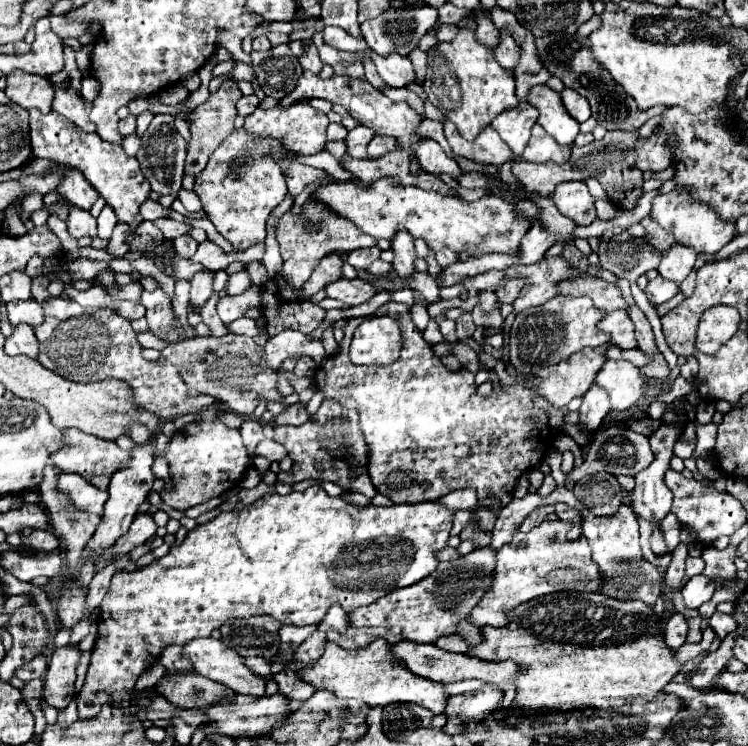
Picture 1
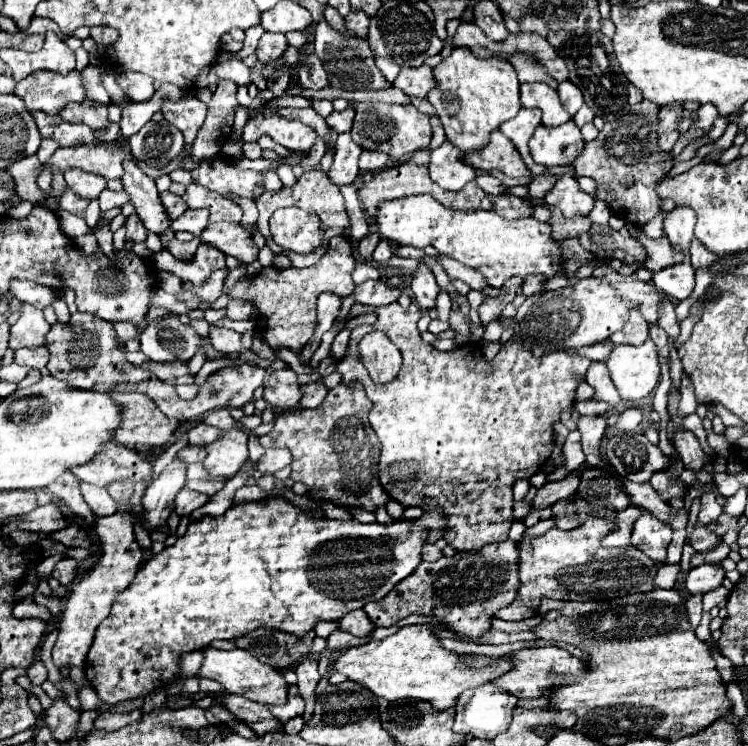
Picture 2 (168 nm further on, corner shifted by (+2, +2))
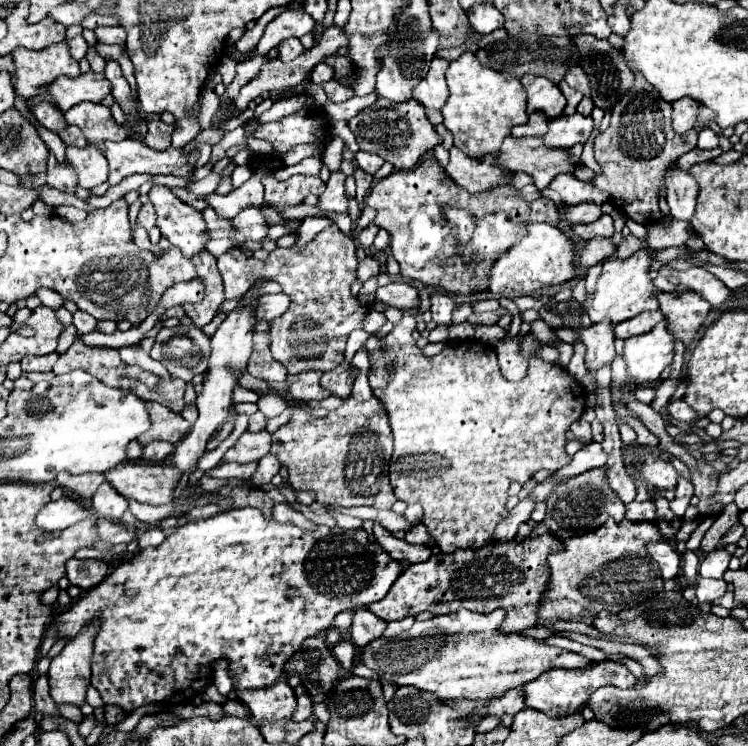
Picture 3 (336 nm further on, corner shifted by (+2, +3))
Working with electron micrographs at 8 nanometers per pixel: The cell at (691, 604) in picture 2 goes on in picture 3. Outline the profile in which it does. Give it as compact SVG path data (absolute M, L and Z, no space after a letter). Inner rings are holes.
M698 580L696 582L696 598L698 602L712 602L716 598L720 598L726 592L726 582L724 580Z

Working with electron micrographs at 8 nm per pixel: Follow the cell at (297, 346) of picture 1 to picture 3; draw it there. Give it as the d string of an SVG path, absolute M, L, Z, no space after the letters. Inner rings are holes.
M80 338L74 340L74 344L58 356L58 362L54 364L52 372L54 374L66 374L66 372L72 372L72 370L86 370L88 374L96 376L100 382L104 382L106 386L110 388L120 388L120 390L130 390L134 392L138 398L142 400L154 400L154 402L160 402L164 406L168 406L170 410L174 412L182 412L184 408L184 386L186 382L180 380L180 378L172 378L172 380L162 380L150 372L144 372L142 368L138 366L128 366L120 360L120 354L118 350L114 348L96 348L96 346L84 346L84 342L80 342Z

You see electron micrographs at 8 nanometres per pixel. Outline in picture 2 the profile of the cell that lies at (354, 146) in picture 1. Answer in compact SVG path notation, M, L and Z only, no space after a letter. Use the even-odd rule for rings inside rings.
M340 133L338 135L334 163L328 171L328 177L334 185L348 185L356 179L360 153L362 153L362 147L352 141L350 133Z

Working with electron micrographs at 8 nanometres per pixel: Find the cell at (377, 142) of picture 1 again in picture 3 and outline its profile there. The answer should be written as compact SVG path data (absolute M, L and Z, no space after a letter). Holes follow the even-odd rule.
M356 152L354 158L356 158L358 166L360 166L364 172L368 172L368 174L374 174L374 172L384 164L384 160L382 160L380 156L368 154L368 152Z

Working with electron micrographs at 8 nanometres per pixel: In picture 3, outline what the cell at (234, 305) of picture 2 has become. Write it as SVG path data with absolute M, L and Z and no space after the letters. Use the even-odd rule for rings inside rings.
M280 292L280 294L264 294L258 298L258 302L254 304L254 316L256 320L274 320L276 316L280 316L282 312L288 310L288 304L290 304L290 298Z

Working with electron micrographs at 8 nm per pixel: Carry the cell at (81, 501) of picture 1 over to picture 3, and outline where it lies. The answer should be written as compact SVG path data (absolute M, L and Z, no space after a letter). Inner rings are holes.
M104 482L98 486L96 494L92 496L92 508L96 510L96 514L100 518L120 520L120 516L128 508L128 500L122 498L116 490L112 490L112 486L108 486L108 482Z

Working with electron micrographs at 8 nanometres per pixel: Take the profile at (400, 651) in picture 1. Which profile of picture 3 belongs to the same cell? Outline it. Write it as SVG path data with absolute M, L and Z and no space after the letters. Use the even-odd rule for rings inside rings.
M612 660L594 662L588 666L588 670L548 670L540 674L540 678L528 682L528 686L522 686L526 706L542 710L550 716L558 716L560 712L576 712L578 708L586 706L586 698L600 686L618 686L618 688L630 688L636 682L636 678L620 664Z

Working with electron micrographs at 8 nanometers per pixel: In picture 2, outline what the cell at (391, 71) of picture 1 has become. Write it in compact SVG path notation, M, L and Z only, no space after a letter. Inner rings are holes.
M422 65L422 67L404 67L398 75L398 79L394 81L394 87L402 89L404 93L412 95L412 97L428 97L428 93L436 87L436 79L432 73L432 67Z

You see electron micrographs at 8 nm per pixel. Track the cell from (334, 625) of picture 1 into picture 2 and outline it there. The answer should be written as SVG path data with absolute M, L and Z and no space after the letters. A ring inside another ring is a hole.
M364 609L360 611L350 611L348 615L344 615L344 619L338 621L340 623L340 629L342 631L348 631L356 637L366 637L366 635L372 635L376 625L370 621L368 615L364 615Z

